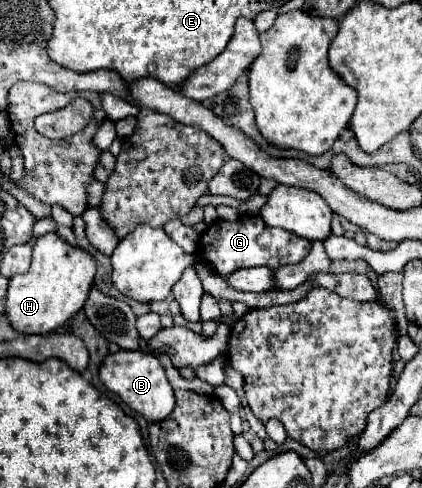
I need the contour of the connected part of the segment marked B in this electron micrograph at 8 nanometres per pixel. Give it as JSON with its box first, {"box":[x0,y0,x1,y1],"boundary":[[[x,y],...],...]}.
{"box":[99,350,175,422],"boundary":[[[119,350],[115,354],[109,356],[111,360],[103,360],[103,364],[99,366],[99,380],[103,382],[103,386],[121,396],[121,400],[135,412],[139,412],[145,420],[149,422],[159,422],[163,418],[167,418],[175,406],[175,396],[173,396],[173,388],[167,382],[165,370],[159,364],[159,360],[153,354],[135,350]]]}

